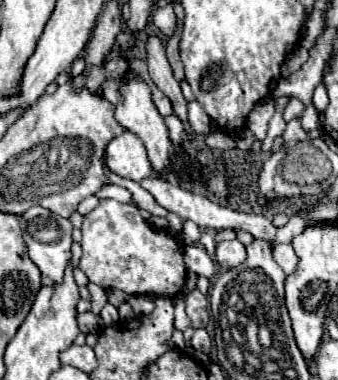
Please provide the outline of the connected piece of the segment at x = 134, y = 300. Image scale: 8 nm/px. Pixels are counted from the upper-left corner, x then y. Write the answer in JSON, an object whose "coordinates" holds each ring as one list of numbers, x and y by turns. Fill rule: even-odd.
{"coordinates":[[131,297,129,303,133,305,133,309,135,309,137,315,141,315,141,313,145,313,145,311,147,311,147,313,153,311,153,303,151,303,151,299,145,299,145,297]]}

